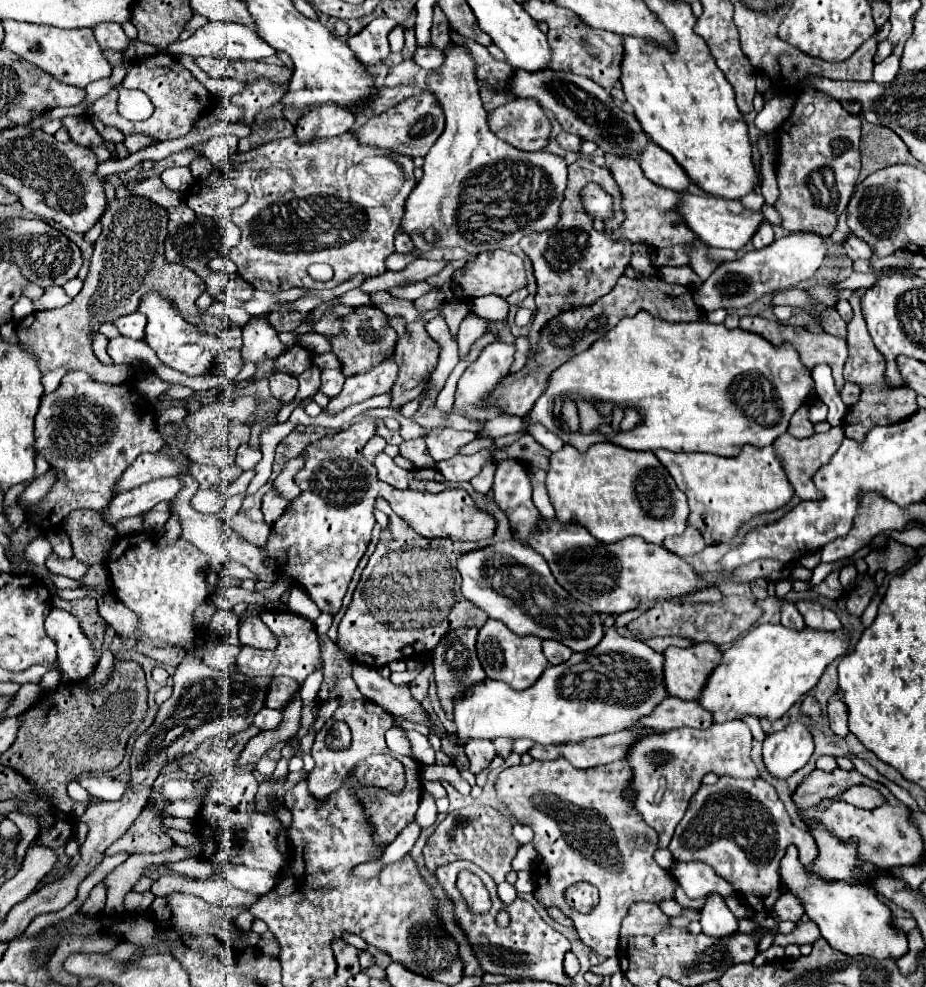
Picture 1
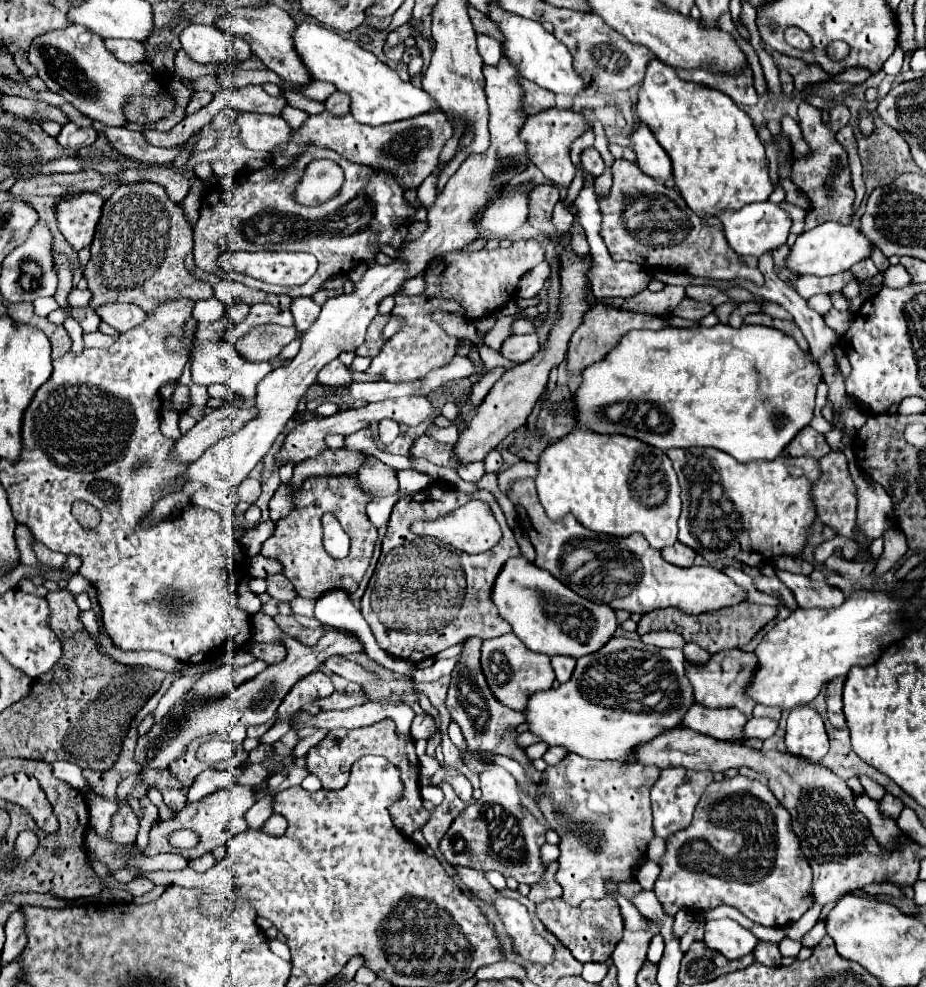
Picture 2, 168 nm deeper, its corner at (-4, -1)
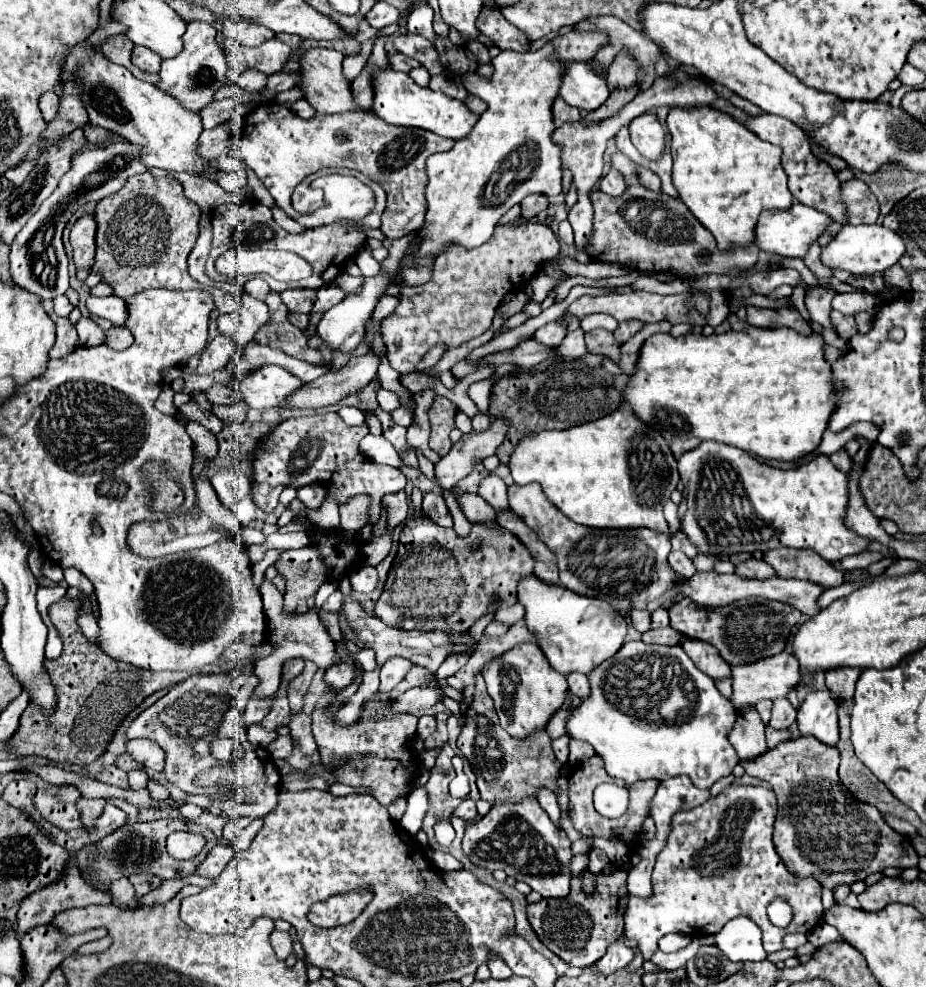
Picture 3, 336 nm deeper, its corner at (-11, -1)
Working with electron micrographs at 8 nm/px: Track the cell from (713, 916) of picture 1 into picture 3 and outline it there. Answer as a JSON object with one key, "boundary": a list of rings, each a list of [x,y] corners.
{"boundary":[[[734,917],[716,933],[718,949],[734,963],[738,961],[764,961],[766,951],[762,947],[762,931],[754,925],[752,919]]]}

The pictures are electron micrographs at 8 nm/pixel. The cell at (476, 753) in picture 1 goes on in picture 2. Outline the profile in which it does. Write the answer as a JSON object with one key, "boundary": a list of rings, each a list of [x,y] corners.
{"boundary":[[[485,765],[485,769],[479,773],[481,779],[481,789],[483,789],[483,797],[475,803],[465,807],[449,825],[449,829],[445,831],[441,843],[439,843],[439,853],[453,865],[467,865],[467,867],[475,867],[481,871],[499,871],[505,877],[513,877],[517,879],[517,883],[539,883],[541,875],[545,871],[545,867],[539,861],[539,847],[545,843],[545,827],[519,803],[519,795],[517,795],[517,787],[515,787],[515,777],[505,771],[499,765]]]}

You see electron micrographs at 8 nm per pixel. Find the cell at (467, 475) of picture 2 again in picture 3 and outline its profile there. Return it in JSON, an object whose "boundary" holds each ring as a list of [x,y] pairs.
{"boundary":[[[488,475],[488,477],[482,479],[478,495],[484,497],[494,507],[494,511],[506,511],[508,509],[508,493],[506,493],[506,489],[508,487],[500,477]]]}

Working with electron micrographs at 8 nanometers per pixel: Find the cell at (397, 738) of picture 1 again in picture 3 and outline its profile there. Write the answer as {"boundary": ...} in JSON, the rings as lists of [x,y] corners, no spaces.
{"boundary":[[[414,687],[414,689],[408,689],[406,693],[402,693],[398,697],[398,701],[392,703],[390,707],[394,709],[394,713],[406,713],[406,711],[422,709],[420,703],[440,703],[442,699],[444,699],[444,691],[442,689]]]}

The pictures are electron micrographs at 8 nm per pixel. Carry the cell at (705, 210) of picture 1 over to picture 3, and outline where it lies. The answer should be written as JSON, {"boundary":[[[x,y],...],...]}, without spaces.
{"boundary":[[[802,203],[792,205],[788,211],[766,211],[760,215],[756,225],[756,245],[758,249],[780,257],[804,259],[804,255],[808,253],[808,247],[820,239],[820,235],[828,229],[830,223],[832,219],[826,213],[820,213]]]}

